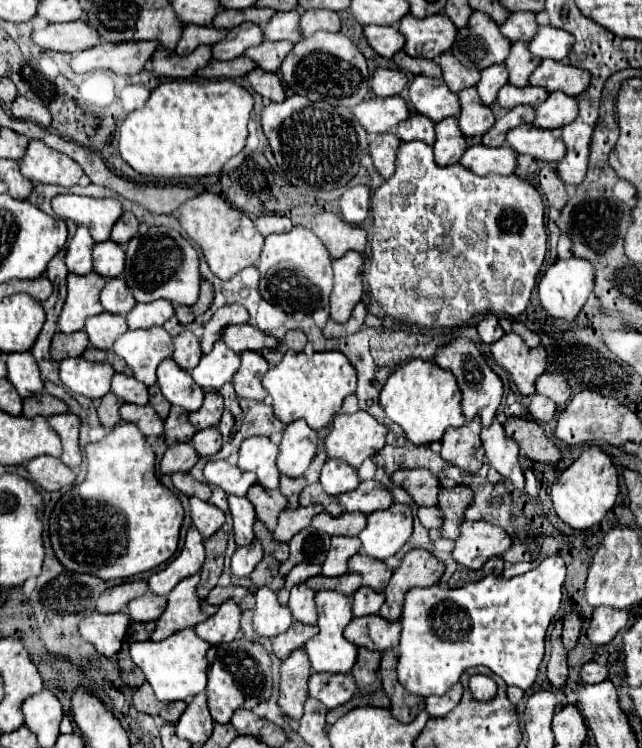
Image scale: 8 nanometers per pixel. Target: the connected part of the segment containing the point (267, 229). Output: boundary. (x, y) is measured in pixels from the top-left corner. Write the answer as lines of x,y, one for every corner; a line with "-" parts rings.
263,215
263,217
257,217
255,225
263,237
271,233
287,233
293,227
291,219
285,215

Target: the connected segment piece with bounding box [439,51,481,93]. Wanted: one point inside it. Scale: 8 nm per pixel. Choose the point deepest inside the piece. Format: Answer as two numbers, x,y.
458,77

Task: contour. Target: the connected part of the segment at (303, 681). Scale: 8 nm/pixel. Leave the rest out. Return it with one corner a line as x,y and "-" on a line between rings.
295,649
281,665
281,693
279,707
291,719
301,719
303,703
307,699
307,681
311,677
311,663
305,649

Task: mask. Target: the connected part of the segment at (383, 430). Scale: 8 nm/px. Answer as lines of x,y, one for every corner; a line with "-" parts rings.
367,411
343,413
333,419
333,431
325,439
325,451
331,459
359,467
375,451
385,447
387,433
389,429

